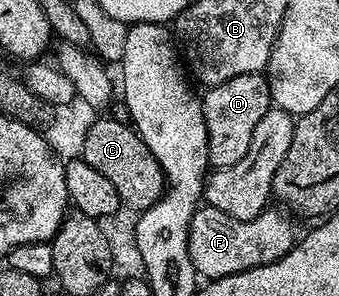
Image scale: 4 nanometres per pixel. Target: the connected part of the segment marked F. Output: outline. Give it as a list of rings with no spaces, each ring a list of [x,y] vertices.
[[[205,204],[199,205],[190,225],[190,259],[203,279],[232,276],[264,264],[279,262],[300,241],[300,229],[285,209],[267,208],[252,220],[236,220]]]

